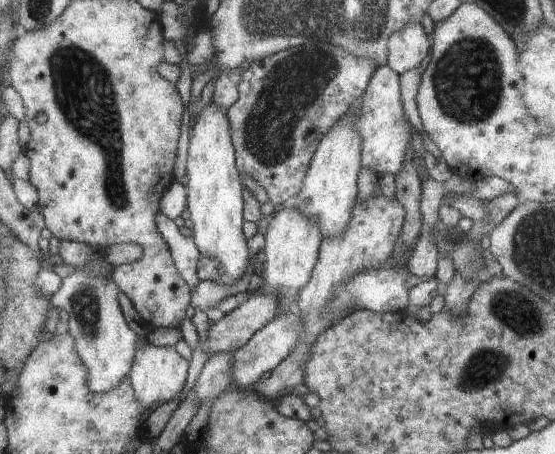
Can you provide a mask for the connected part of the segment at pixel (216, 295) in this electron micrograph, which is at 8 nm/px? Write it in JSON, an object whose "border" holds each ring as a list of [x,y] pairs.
{"border":[[[253,263],[246,267],[244,273],[231,284],[221,284],[220,282],[203,281],[200,282],[193,291],[193,306],[204,312],[214,308],[219,308],[224,298],[235,295],[247,295],[250,277],[254,274]]]}

